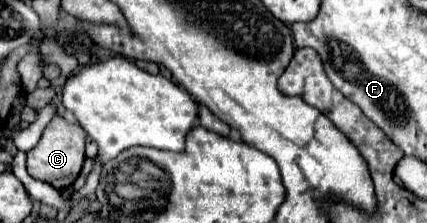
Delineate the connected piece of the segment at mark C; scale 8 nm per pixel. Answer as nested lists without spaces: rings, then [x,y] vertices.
[[[55,115],[45,127],[41,141],[27,153],[27,171],[31,177],[53,185],[55,189],[67,189],[79,177],[85,161],[85,139],[87,133],[79,123],[69,123],[61,115]]]

